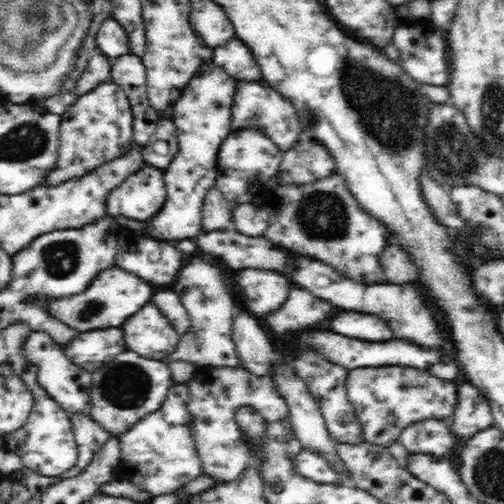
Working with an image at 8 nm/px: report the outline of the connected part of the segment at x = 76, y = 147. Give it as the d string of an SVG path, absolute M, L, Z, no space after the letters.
M106 81L76 99L61 116L59 128L59 162L46 175L46 184L56 186L66 180L79 179L104 163L119 159L140 145L133 140L133 114L124 90Z

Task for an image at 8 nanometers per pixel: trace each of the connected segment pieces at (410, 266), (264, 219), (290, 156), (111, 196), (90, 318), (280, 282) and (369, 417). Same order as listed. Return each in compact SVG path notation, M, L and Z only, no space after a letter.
M398 242L384 246L380 254L380 263L384 275L388 280L392 280L392 284L412 283L418 280L418 265L410 259L408 251Z
M239 203L231 211L233 228L240 234L256 238L262 236L268 228L268 218L271 217L268 208L264 210L252 203Z
M302 137L294 146L284 151L276 176L278 185L305 185L322 180L333 173L333 158L316 140Z
M145 164L108 193L107 215L145 222L161 210L166 197L163 169Z
M114 266L102 271L80 294L64 298L46 296L41 298L41 302L44 303L44 310L48 311L48 315L54 316L72 330L90 332L120 327L126 319L135 315L147 302L150 302L153 295L152 284Z
M256 268L240 270L236 280L246 296L244 306L259 317L279 309L294 287L286 276L271 270L256 270Z
M366 366L348 371L345 384L348 400L360 421L366 443L384 447L398 440L404 428L426 418L451 417L457 404L457 388L452 380L442 380L416 368Z

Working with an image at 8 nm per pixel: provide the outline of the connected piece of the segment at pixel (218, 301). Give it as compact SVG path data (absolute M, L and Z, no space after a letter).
M200 256L192 258L184 268L180 268L172 290L180 297L190 315L191 328L189 335L181 336L176 350L164 361L170 364L172 360L187 360L199 370L209 367L242 367L242 360L239 359L231 335L238 305L232 302L220 270Z

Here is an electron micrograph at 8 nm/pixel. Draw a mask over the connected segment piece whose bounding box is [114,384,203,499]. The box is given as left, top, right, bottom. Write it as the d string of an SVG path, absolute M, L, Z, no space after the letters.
M174 384L156 416L143 416L135 427L117 437L122 458L120 467L115 470L115 480L132 482L141 491L150 493L153 499L174 493L203 474L203 466L196 449L195 422L187 410L186 399L186 388Z

